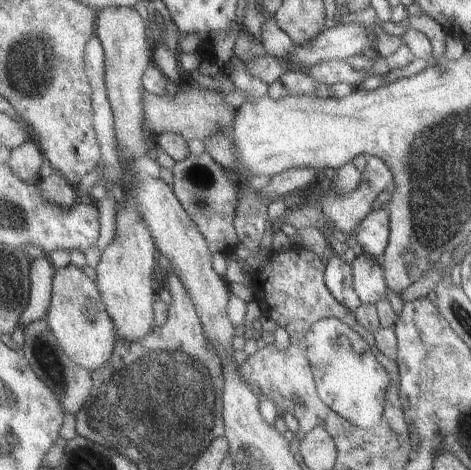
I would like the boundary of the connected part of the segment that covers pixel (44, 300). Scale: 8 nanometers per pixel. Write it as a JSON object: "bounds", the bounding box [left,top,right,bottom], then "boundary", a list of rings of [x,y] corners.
{"bounds":[20,253,57,330],"boundary":[[[46,253],[33,261],[31,303],[28,305],[21,320],[20,328],[23,330],[35,320],[47,318],[57,272],[57,268]]]}

